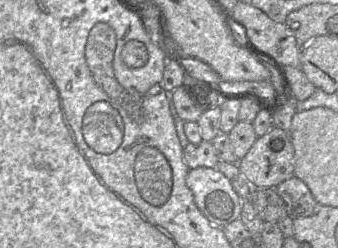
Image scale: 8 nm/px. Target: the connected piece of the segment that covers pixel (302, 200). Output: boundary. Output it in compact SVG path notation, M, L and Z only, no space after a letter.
M295 176L284 180L275 189L292 218L310 216L319 206L307 185Z

